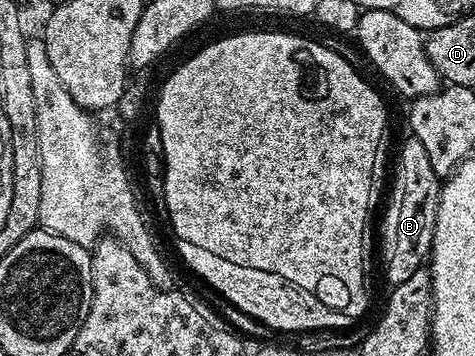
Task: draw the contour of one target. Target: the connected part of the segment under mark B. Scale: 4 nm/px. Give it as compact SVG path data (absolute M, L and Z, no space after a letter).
M413 135L407 136L407 141L398 149L394 182L382 213L382 273L386 276L387 286L412 279L412 275L427 264L434 238L439 188L440 178L432 167L432 159L428 159L428 151L424 151L424 143Z

